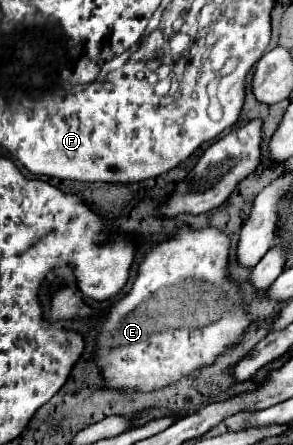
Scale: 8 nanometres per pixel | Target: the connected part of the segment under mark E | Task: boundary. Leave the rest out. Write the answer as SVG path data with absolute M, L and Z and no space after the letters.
M180 227L172 241L162 243L146 253L130 293L108 309L100 327L96 361L102 365L108 387L130 387L138 391L160 389L210 365L222 351L240 341L242 331L252 319L242 307L238 287L232 285L224 275L226 265L228 237L214 227L202 231Z

